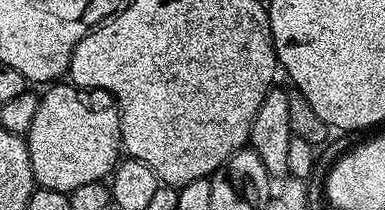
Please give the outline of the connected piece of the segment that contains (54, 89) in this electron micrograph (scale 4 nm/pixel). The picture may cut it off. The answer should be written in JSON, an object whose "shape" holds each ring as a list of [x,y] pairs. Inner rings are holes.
{"shape":[[[71,82],[53,83],[45,92],[26,137],[33,181],[42,188],[70,193],[86,182],[111,177],[122,156],[116,99],[109,92],[85,95]]]}

